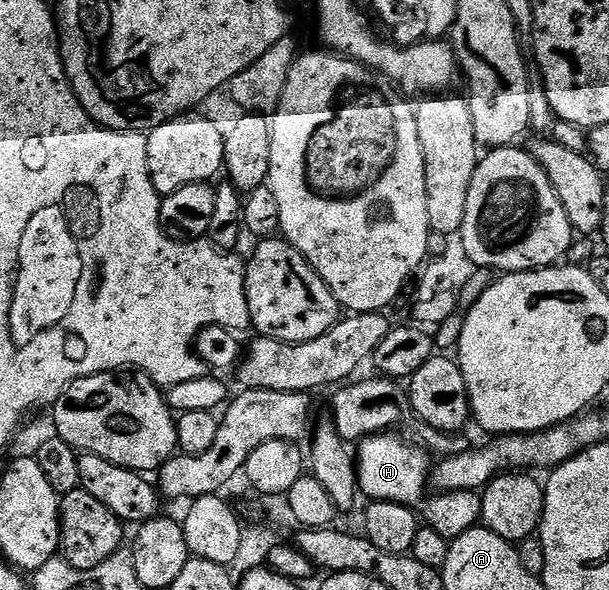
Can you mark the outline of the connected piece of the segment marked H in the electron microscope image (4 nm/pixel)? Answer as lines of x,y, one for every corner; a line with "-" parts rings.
398,433
365,436
356,447
356,480
358,491
366,494
370,501
379,503
400,503
415,505
428,491
428,476
432,470
431,460
426,460
427,452
421,446
413,447
405,443

